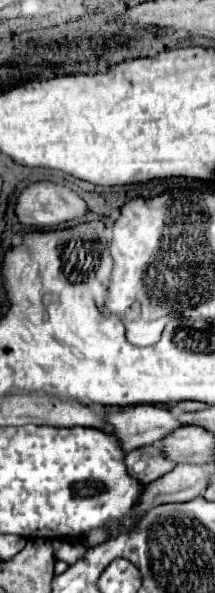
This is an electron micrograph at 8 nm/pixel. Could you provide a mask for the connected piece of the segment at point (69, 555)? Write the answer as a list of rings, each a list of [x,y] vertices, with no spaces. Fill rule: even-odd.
[[[53,540],[53,548],[55,548],[55,558],[67,562],[69,566],[81,560],[83,554],[89,550],[83,542],[77,540]]]

